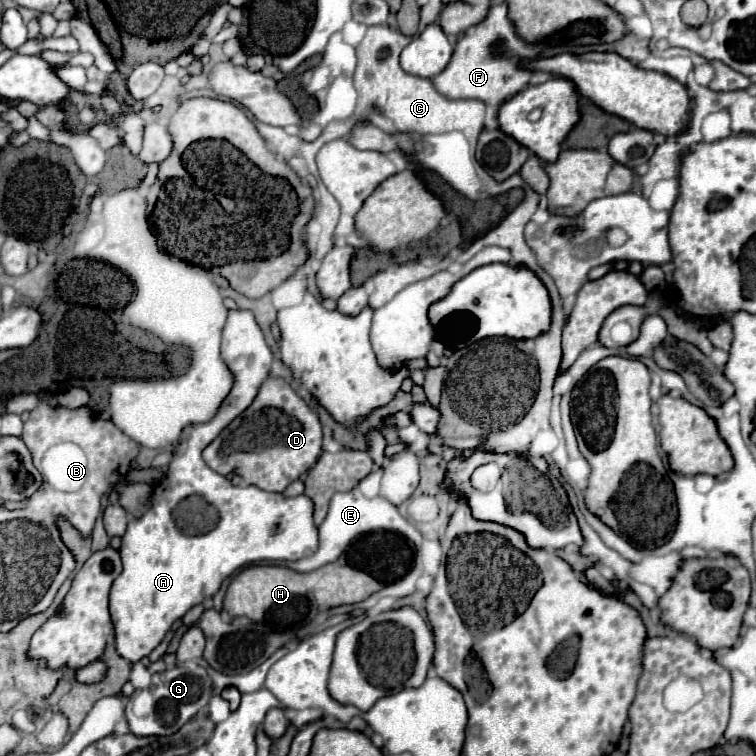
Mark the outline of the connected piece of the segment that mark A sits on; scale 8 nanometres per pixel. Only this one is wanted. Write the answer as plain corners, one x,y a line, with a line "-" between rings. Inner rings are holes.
241,309
229,311
227,323
223,327
221,357
227,363
229,371
233,373
233,387
227,399
221,403
217,415
211,421
189,425
183,429
173,449
173,459
169,463
167,475
153,487
151,507
147,507
147,511
139,519
131,517
127,531
121,537
119,553
123,559
123,571
113,581
109,607
115,625
117,651
129,663
135,663
141,657
149,655
163,641
165,633
171,629
171,625
177,619
181,619
191,607
213,597
219,591
221,583
227,577
231,577
237,569
251,565
253,561
297,561
307,555
313,555
319,547
319,531
313,521
315,505
307,495
285,497
283,493
269,493
255,485
239,487
233,485
225,475
219,475
217,471
207,467
207,463
203,461
201,457
203,449
209,443
213,443
219,437
219,433
253,403
273,363
273,353
265,343
263,331
259,329
251,311
241,311

